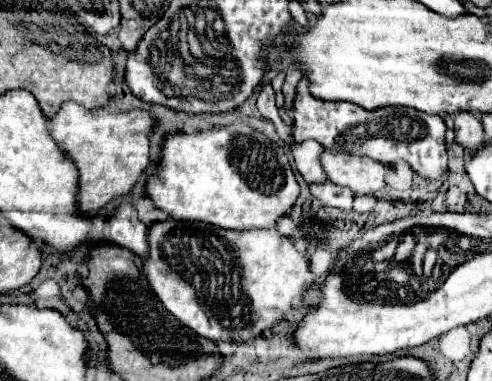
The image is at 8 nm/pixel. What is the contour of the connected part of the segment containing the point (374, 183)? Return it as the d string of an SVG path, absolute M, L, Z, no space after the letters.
M325 150L319 156L323 172L333 184L347 186L357 194L371 194L385 186L385 166L365 156L353 154L331 154Z

